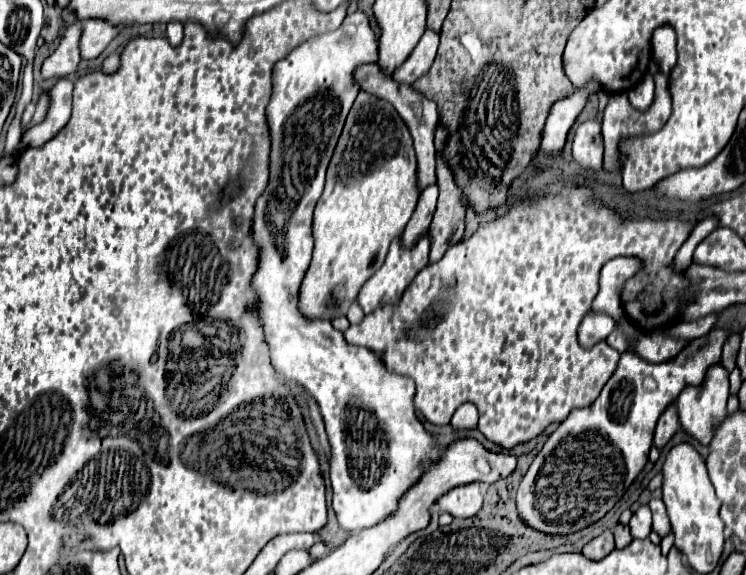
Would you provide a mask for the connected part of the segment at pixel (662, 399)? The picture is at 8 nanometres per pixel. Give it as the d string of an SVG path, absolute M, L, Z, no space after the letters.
M714 328L708 336L692 340L674 360L664 364L648 364L636 354L624 352L620 356L620 364L616 372L602 388L596 402L584 410L572 412L556 428L556 432L550 434L544 448L530 464L516 494L516 508L520 520L530 528L544 532L548 536L566 536L604 518L606 512L614 508L614 504L624 496L624 492L630 488L630 484L636 480L636 476L642 472L644 464L648 462L648 452L652 448L656 422L662 416L662 412L678 400L680 392L686 386L700 386L704 382L708 368L720 362L722 346L726 338L728 338L726 330Z

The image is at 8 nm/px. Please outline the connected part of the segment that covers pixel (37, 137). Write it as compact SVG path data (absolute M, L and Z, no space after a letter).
M62 78L54 84L54 88L50 90L50 106L46 118L24 134L22 138L24 146L38 148L48 140L52 140L64 128L64 124L68 124L72 110L72 90L74 84L68 78Z

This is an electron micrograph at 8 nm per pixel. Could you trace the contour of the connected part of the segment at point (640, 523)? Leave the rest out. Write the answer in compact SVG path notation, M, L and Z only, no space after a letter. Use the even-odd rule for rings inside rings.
M640 506L638 512L632 516L630 520L630 530L632 530L632 538L644 540L650 536L652 530L652 514L648 506Z

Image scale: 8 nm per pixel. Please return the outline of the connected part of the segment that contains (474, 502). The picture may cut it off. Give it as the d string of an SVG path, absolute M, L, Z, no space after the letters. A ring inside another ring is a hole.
M468 484L464 488L454 488L448 496L442 496L436 502L444 512L452 514L454 518L472 518L482 508L482 494L478 484Z

